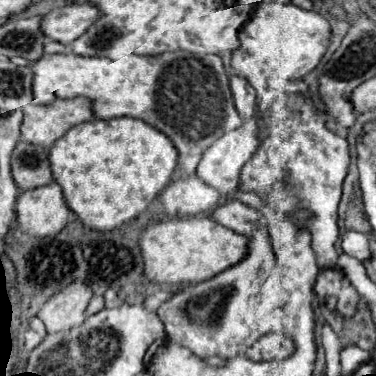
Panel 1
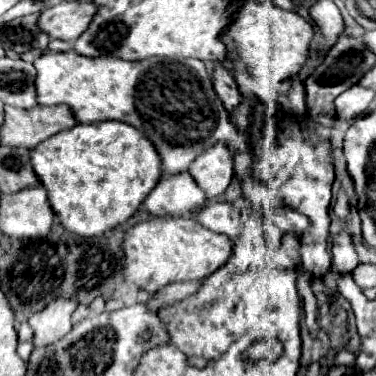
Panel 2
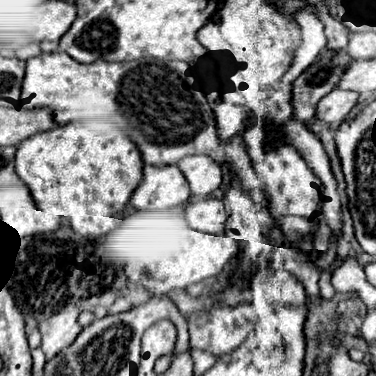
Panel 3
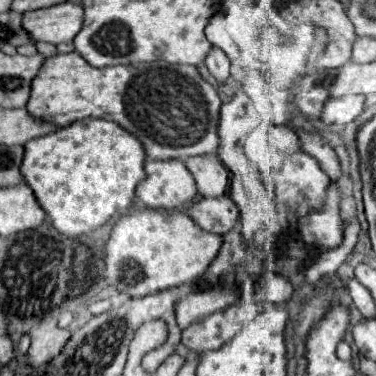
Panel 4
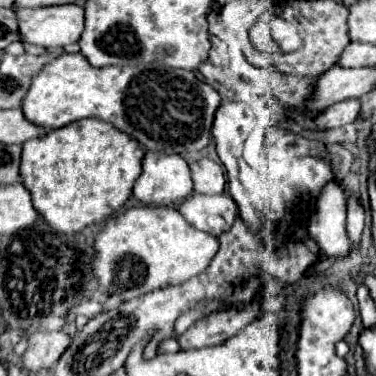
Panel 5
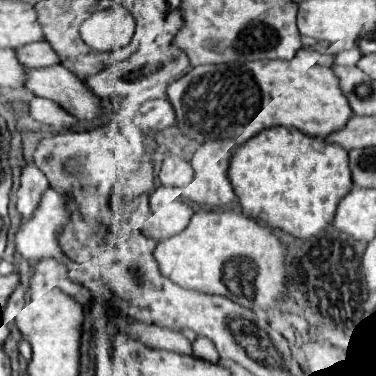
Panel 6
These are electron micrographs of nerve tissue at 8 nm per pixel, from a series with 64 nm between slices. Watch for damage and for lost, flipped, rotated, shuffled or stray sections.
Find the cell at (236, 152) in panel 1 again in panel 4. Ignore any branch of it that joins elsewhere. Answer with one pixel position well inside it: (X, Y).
(212, 176)

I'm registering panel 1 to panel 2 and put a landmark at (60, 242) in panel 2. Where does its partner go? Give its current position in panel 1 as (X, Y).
(70, 238)

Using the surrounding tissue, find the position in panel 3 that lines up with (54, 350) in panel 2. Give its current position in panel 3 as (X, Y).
(65, 350)

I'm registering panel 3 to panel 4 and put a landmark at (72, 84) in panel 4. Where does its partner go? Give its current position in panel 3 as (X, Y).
(61, 84)

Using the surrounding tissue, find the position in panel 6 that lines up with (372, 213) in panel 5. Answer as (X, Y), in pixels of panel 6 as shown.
(11, 207)

